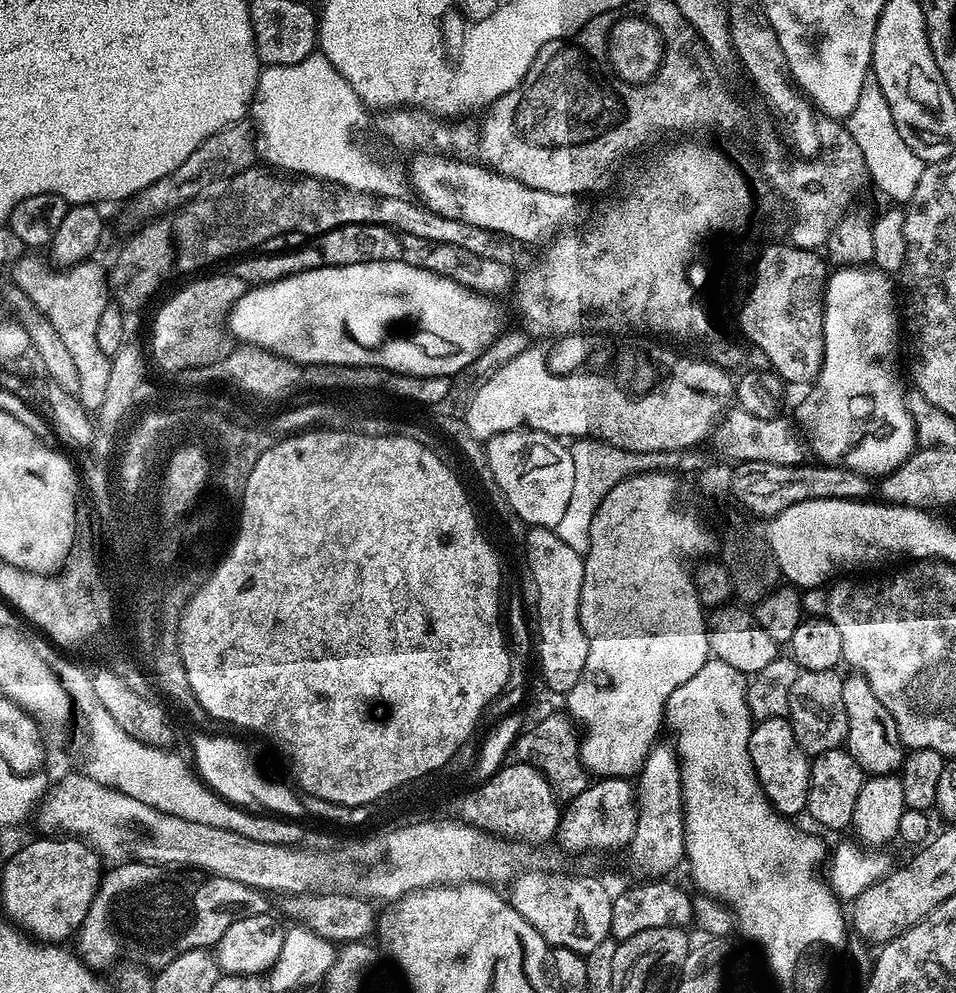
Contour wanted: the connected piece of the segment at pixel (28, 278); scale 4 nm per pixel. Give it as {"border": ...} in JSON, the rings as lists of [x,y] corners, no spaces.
{"border":[[[25,254],[10,265],[12,288],[26,294],[35,311],[49,320],[58,330],[58,338],[66,345],[66,351],[78,370],[78,399],[88,413],[96,414],[102,406],[106,385],[109,383],[111,359],[99,350],[97,329],[103,312],[110,307],[108,272],[95,259],[89,258],[65,267],[64,272],[48,272],[49,261],[40,254]]]}

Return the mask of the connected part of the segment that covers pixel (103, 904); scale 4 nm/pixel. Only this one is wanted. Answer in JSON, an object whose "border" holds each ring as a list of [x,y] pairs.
{"border":[[[133,862],[109,867],[101,875],[100,885],[94,894],[94,902],[90,902],[90,910],[78,933],[78,941],[80,940],[78,950],[89,968],[100,970],[103,964],[111,965],[117,959],[115,956],[119,954],[127,932],[129,946],[141,956],[137,957],[149,969],[159,970],[174,962],[178,954],[186,954],[186,950],[211,949],[222,938],[222,934],[226,934],[226,930],[234,926],[234,922],[242,922],[242,918],[269,915],[269,897],[259,888],[251,888],[242,882],[234,882],[230,878],[211,874],[175,876],[172,872],[175,871],[165,870],[158,864]]]}

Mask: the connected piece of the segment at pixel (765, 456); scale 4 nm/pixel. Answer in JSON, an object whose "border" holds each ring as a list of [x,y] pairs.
{"border":[[[736,406],[720,421],[714,441],[735,462],[774,462],[775,464],[803,464],[809,459],[810,444],[805,433],[784,414],[772,417],[755,417]]]}

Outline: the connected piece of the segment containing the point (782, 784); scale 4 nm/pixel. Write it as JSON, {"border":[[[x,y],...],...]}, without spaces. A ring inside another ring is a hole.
{"border":[[[787,717],[757,721],[748,743],[752,768],[764,795],[772,804],[772,809],[785,818],[794,818],[807,809],[809,794],[810,758],[797,746],[793,726]]]}

